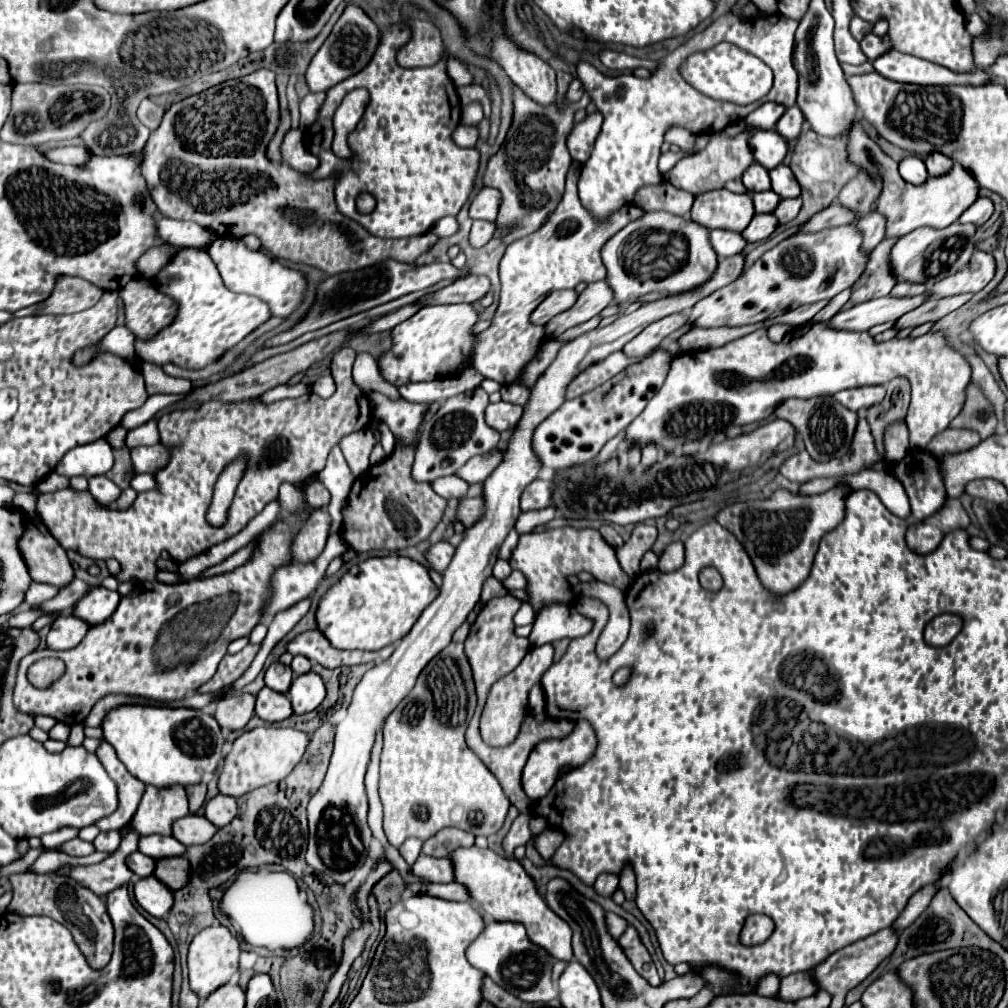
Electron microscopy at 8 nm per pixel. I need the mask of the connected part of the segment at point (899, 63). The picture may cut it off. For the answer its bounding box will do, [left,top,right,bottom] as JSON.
[873,50,991,86]

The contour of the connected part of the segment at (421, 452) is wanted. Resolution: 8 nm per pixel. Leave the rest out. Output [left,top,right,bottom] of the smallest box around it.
[413,388,499,482]

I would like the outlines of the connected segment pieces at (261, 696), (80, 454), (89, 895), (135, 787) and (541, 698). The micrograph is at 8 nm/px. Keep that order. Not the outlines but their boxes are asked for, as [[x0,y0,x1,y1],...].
[[255,686,293,722],[55,438,113,476],[7,872,113,968],[95,742,145,832],[529,686,545,714]]

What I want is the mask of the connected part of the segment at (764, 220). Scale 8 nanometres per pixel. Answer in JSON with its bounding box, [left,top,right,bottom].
[743,214,777,242]

